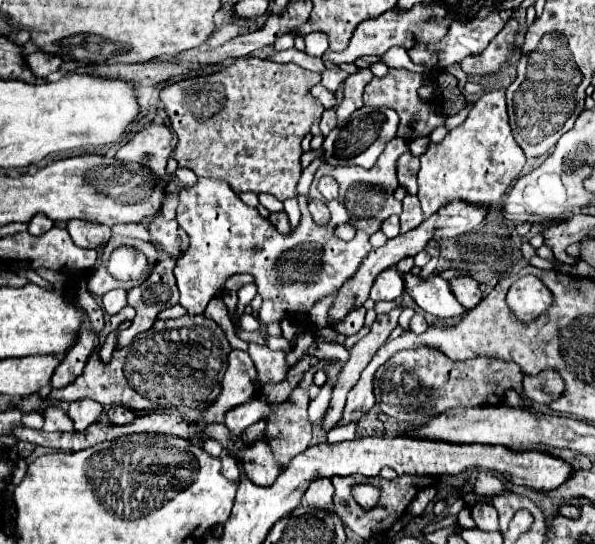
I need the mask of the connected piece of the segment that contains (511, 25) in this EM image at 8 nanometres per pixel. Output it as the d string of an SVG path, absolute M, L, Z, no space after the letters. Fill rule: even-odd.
M510 19L506 27L492 39L488 49L476 57L466 57L460 67L466 75L488 75L498 71L512 55L512 43L518 31L518 21Z

